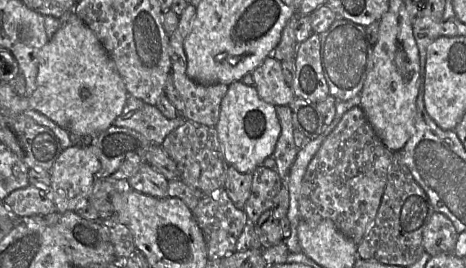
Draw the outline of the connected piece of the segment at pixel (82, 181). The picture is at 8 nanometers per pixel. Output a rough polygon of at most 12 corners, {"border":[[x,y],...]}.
{"border":[[94,144],[63,149],[50,170],[60,213],[88,201],[100,162]]}

